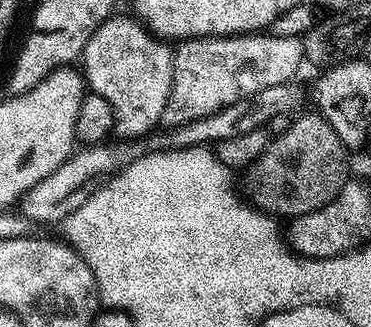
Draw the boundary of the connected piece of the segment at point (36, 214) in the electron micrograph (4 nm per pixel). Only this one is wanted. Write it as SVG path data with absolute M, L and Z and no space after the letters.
M296 83L266 87L266 91L242 99L214 115L191 121L186 125L165 128L163 130L165 133L153 131L147 137L126 139L116 143L120 145L101 143L77 148L72 156L62 163L62 167L50 171L50 175L46 175L42 183L26 191L26 195L18 202L19 212L30 219L37 220L43 227L50 227L55 221L56 224L62 223L75 209L82 207L82 203L86 203L88 196L100 188L107 178L119 173L121 169L125 169L140 157L145 157L148 153L159 153L162 149L188 149L192 145L208 147L217 141L234 139L234 135L246 135L246 131L263 129L274 115L292 113L299 97L300 89Z

